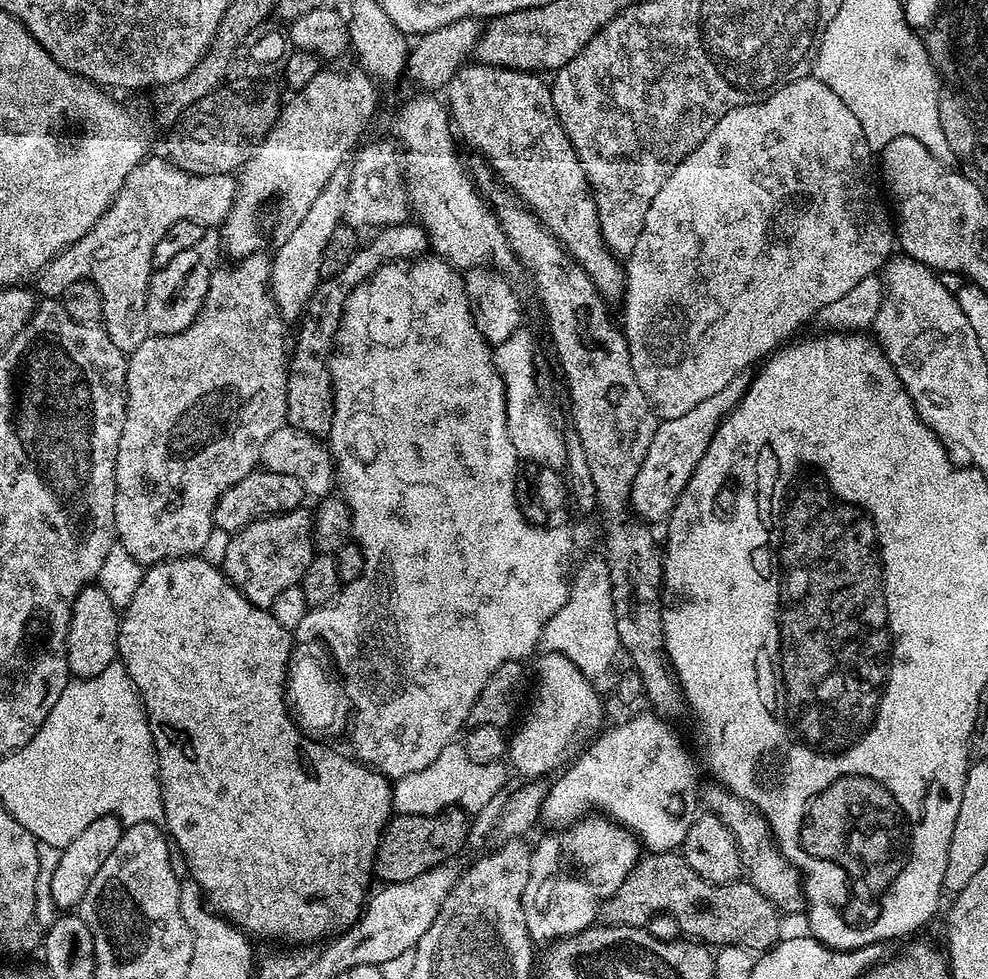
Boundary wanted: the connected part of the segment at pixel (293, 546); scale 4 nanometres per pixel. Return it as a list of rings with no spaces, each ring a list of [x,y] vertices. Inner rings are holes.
[[[301,506],[266,516],[240,532],[231,533],[222,571],[252,604],[271,609],[274,598],[278,598],[282,590],[295,588],[303,581],[314,555],[314,516],[306,509]]]

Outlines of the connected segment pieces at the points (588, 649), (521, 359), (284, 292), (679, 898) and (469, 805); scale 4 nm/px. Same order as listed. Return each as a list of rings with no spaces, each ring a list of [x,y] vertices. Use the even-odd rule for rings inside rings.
[[[603,558],[584,560],[578,568],[579,564],[571,573],[568,597],[562,610],[544,627],[542,644],[548,650],[580,648],[578,665],[582,674],[597,678],[615,662],[616,652],[621,651],[614,602],[610,598],[610,570]]]
[[[520,330],[509,331],[499,341],[501,344],[497,343],[494,348],[496,367],[504,380],[504,391],[508,393],[508,433],[512,435],[516,455],[521,461],[541,460],[541,465],[560,470],[565,467],[565,433],[556,429],[552,412],[540,393],[540,384],[536,381],[536,346],[532,336],[528,332],[516,331]]]
[[[347,167],[334,170],[330,182],[314,198],[310,205],[310,211],[306,218],[277,248],[276,256],[272,261],[272,297],[280,311],[280,316],[286,322],[299,321],[305,315],[310,298],[314,290],[320,285],[322,279],[320,274],[320,263],[322,262],[322,250],[326,250],[326,242],[330,242],[330,234],[341,227],[343,216],[346,216],[346,205],[348,203],[348,187],[352,185],[352,173]]]
[[[669,850],[641,855],[626,878],[626,882],[622,882],[622,886],[618,886],[616,893],[600,909],[599,919],[606,924],[625,924],[631,928],[642,928],[647,925],[651,916],[670,914],[680,923],[681,933],[685,937],[695,938],[705,945],[740,944],[744,948],[767,950],[782,936],[780,916],[776,911],[778,911],[777,905],[773,901],[767,900],[754,885],[747,882],[711,884],[684,861],[683,855],[679,851]]]
[[[453,742],[444,747],[442,754],[422,770],[406,774],[392,784],[392,807],[399,814],[438,816],[445,809],[465,809],[469,813],[480,812],[504,788],[503,763],[474,762],[466,754],[463,743]]]

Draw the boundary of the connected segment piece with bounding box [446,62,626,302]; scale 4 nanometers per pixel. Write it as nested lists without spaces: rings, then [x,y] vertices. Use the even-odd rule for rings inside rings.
[[[468,62],[457,68],[452,75],[452,81],[446,85],[446,107],[463,143],[465,140],[470,147],[477,148],[484,155],[481,157],[491,166],[499,183],[515,194],[520,203],[529,208],[552,231],[557,242],[580,263],[586,274],[590,274],[590,282],[594,282],[601,296],[609,302],[623,301],[625,265],[609,248],[604,231],[600,229],[600,211],[596,205],[596,197],[592,194],[592,185],[588,183],[584,161],[572,145],[564,125],[556,117],[549,81],[539,78],[539,75],[531,71],[516,71],[496,65]]]

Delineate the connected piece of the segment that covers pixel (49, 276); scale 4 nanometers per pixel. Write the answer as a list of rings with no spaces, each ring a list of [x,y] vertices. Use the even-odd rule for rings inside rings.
[[[155,154],[132,170],[114,202],[98,218],[98,222],[78,242],[59,252],[35,277],[44,298],[63,297],[70,282],[92,280],[102,294],[102,327],[110,342],[126,354],[131,354],[150,335],[146,318],[146,298],[153,274],[154,246],[162,234],[183,220],[193,220],[205,226],[223,225],[236,201],[238,180],[235,175],[194,174],[182,170],[171,159]]]

